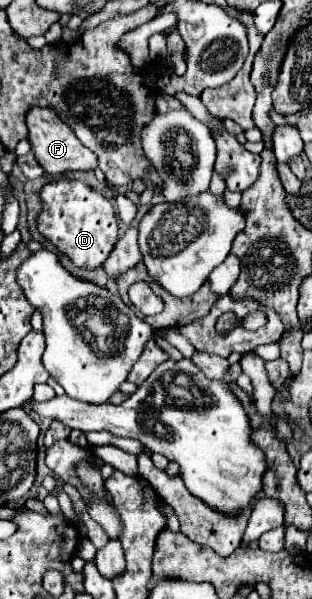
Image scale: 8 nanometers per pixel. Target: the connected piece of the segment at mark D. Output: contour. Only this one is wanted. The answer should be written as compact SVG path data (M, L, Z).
M59 179L41 187L39 191L41 211L37 215L37 231L51 241L61 253L65 253L75 267L97 269L105 263L107 255L111 255L119 225L113 203L99 191L91 189L83 181Z

